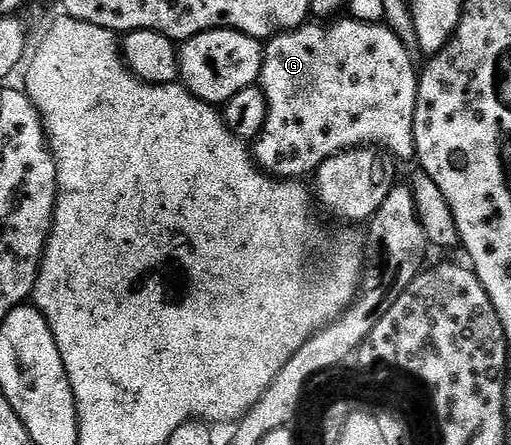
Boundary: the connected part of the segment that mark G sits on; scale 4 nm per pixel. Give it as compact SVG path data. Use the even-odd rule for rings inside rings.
M343 17L343 22L334 22L331 26L310 26L303 24L294 30L284 30L274 35L265 43L262 56L262 77L260 85L266 97L266 123L261 134L252 146L252 157L265 173L283 180L302 180L305 174L313 175L318 167L324 164L333 154L341 154L344 150L355 148L377 148L389 152L395 159L415 157L414 153L414 113L416 112L416 96L418 95L419 71L414 70L415 59L410 58L404 44L385 24L377 22L355 22L353 18Z

